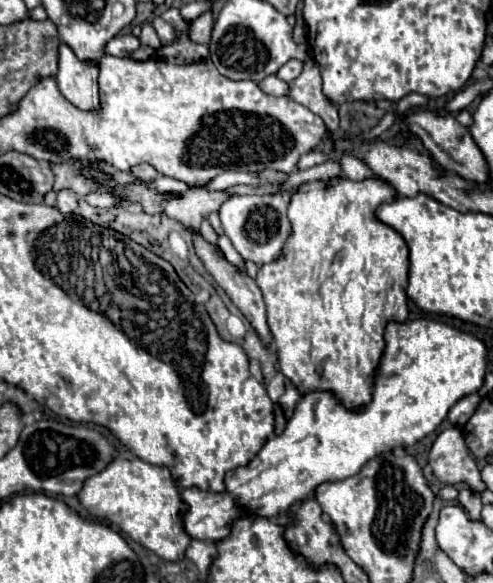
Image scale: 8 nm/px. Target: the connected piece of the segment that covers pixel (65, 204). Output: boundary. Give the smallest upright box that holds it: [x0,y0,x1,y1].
[57,190,79,214]

